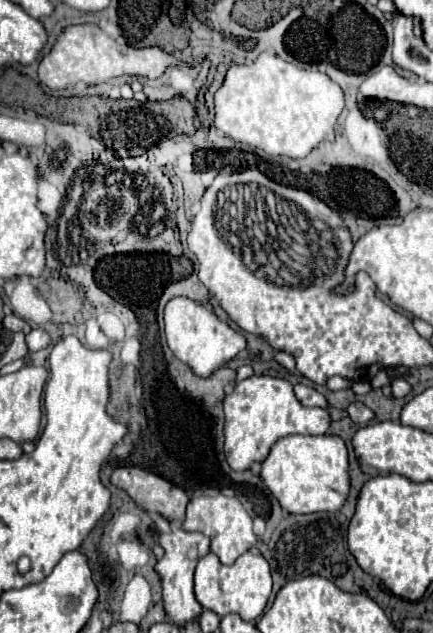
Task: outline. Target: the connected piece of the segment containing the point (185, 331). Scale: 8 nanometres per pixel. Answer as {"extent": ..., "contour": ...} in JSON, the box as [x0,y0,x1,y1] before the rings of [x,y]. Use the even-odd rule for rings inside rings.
{"extent":[165,297,245,377],"contour":[[[175,297],[165,307],[165,335],[169,349],[173,355],[187,363],[191,371],[199,377],[211,377],[217,369],[221,369],[225,363],[229,363],[233,357],[237,357],[239,351],[245,349],[245,337],[239,331],[233,331],[227,323],[219,321],[219,317],[203,307],[201,303],[195,303],[187,297]]]}

